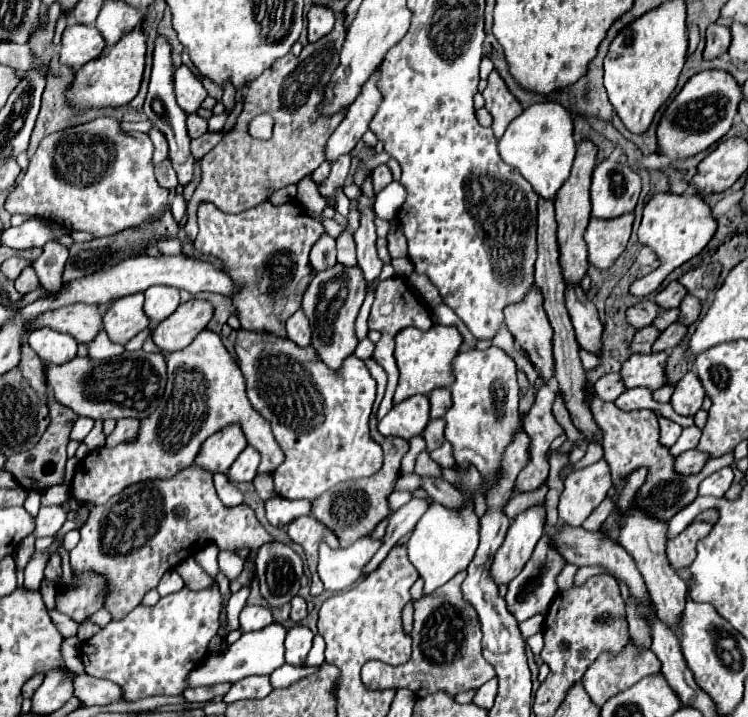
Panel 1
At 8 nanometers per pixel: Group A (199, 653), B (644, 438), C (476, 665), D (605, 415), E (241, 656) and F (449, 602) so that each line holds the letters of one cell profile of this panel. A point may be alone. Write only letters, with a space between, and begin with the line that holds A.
A
B D
C F
E

